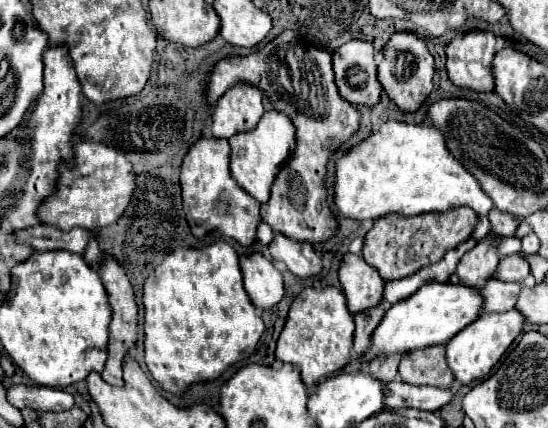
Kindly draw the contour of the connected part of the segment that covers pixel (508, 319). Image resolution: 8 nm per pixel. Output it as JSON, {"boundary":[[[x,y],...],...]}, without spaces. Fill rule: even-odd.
{"boundary":[[[511,309],[505,313],[485,313],[475,325],[467,325],[459,337],[451,339],[451,345],[447,345],[447,363],[455,373],[455,379],[463,385],[485,379],[493,365],[503,357],[503,353],[509,349],[509,345],[515,341],[515,337],[523,331],[525,327],[525,317],[521,311]]]}

